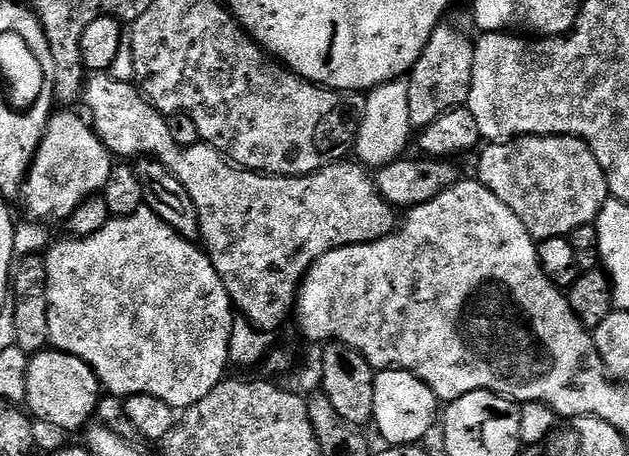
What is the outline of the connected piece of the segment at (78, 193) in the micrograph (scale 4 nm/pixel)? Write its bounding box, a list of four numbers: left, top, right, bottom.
[24,110,116,220]

